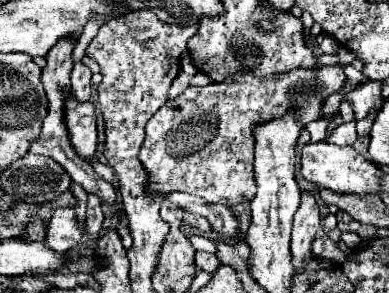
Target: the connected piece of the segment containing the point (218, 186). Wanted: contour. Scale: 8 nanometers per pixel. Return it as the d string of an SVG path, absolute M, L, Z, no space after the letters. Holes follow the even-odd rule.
M327 65L317 69L295 69L271 77L253 77L245 73L223 83L187 87L147 121L147 137L139 151L139 161L149 175L149 189L163 197L173 191L183 191L227 207L251 201L257 191L253 177L253 127L269 119L279 119L287 115L289 109L295 109L297 121L307 125L321 117L325 99L337 93L343 83L343 67ZM201 139L207 141L203 149L199 149Z

